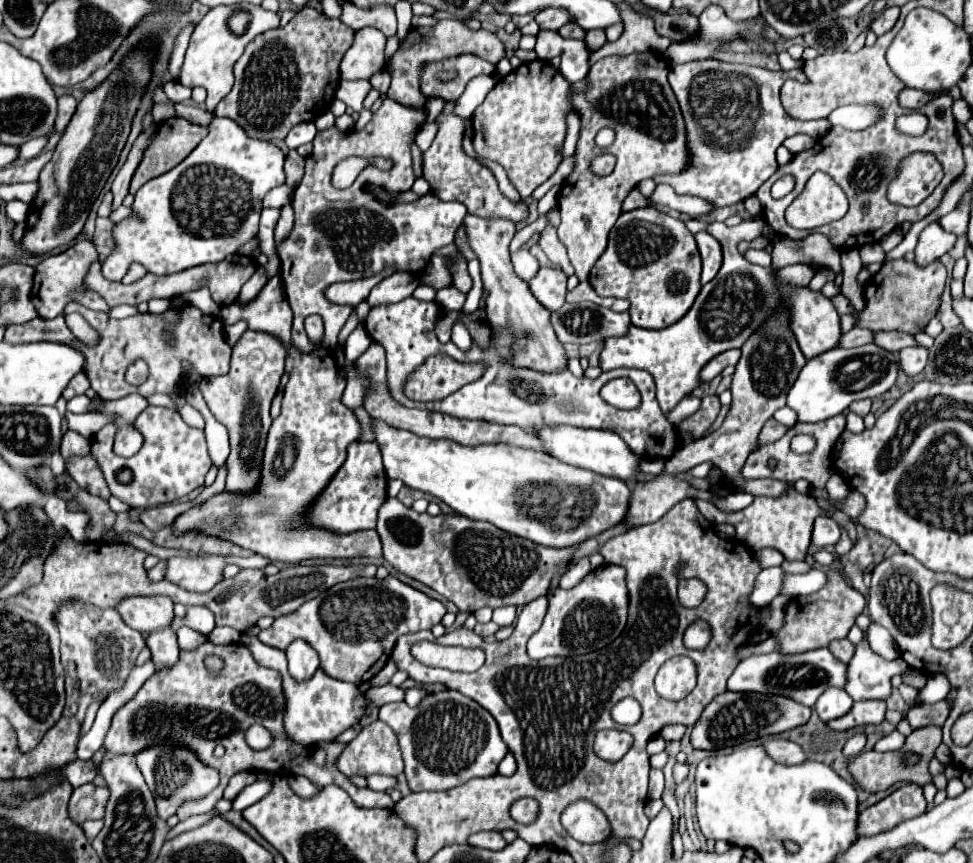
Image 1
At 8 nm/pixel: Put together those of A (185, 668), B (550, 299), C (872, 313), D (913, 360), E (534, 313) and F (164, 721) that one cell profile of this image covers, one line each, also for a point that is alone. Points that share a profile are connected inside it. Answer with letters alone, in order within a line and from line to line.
A F
B
C
D
E

